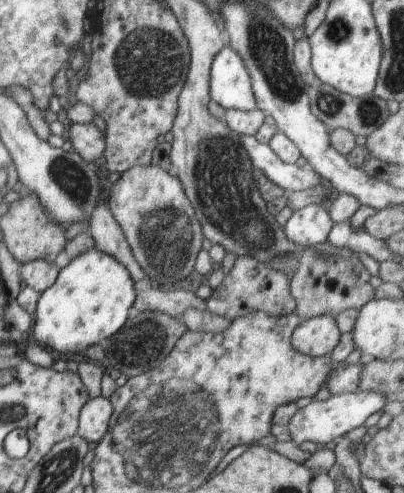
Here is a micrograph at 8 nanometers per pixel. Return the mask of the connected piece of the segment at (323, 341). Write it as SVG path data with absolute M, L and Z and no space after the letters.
M322 314L301 320L291 335L291 343L301 354L324 357L335 349L340 335L335 317Z

